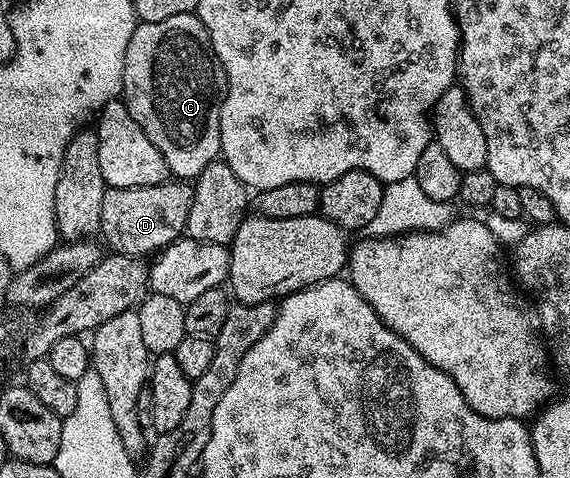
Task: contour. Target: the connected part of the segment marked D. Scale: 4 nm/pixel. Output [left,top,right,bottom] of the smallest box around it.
[100,178,192,257]

